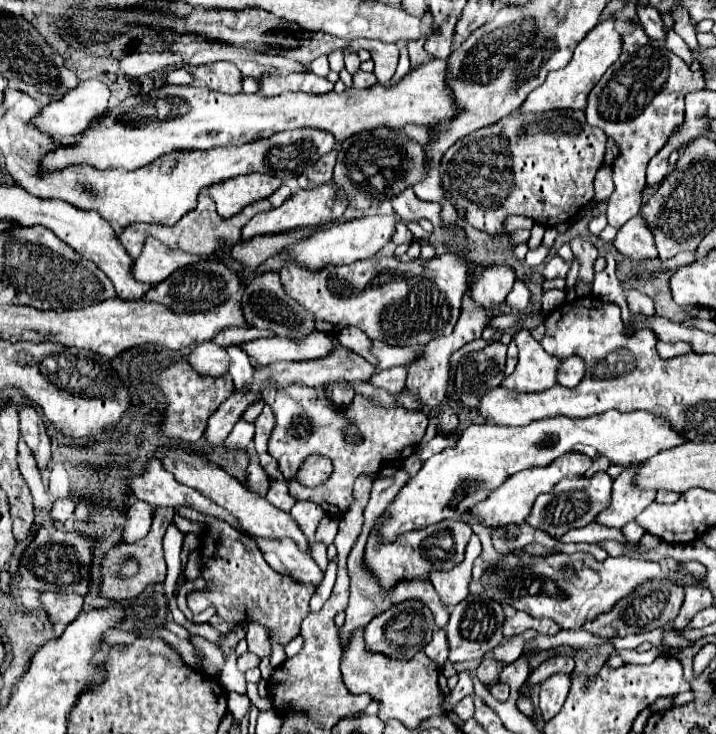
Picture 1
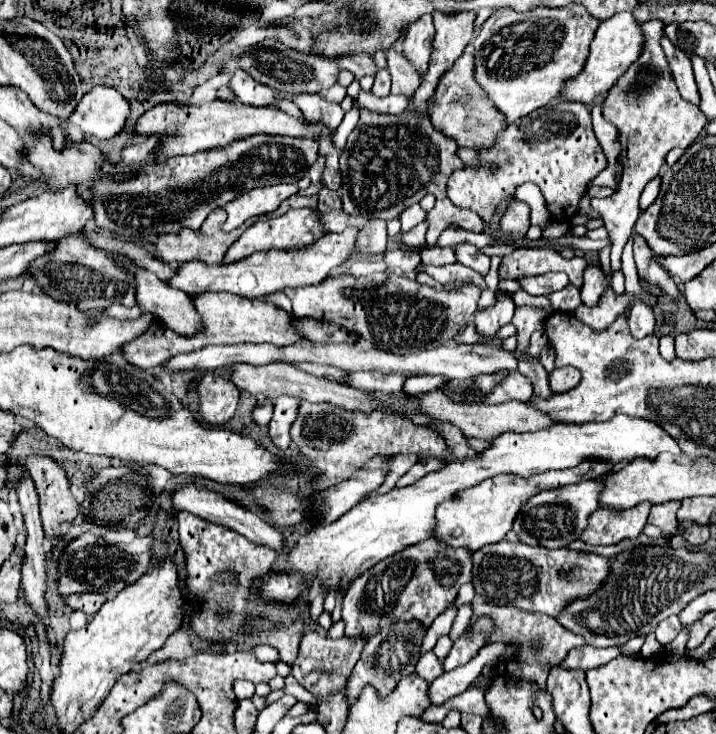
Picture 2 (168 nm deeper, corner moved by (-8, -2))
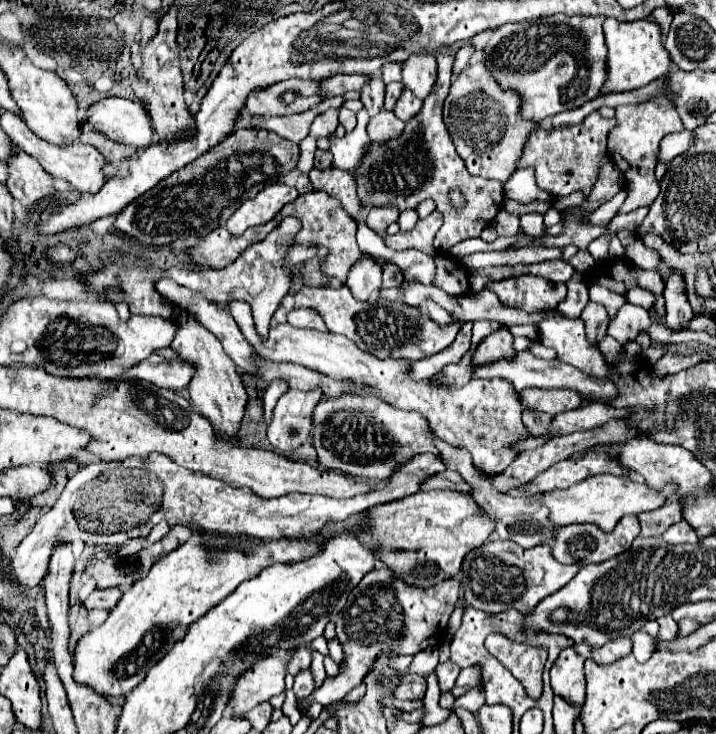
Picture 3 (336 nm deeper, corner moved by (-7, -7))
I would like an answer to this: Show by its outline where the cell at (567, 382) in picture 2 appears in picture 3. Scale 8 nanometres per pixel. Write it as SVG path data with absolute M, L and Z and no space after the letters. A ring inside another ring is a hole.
M522 389L518 393L524 409L544 411L550 415L558 415L568 409L578 409L582 405L582 397L570 389Z

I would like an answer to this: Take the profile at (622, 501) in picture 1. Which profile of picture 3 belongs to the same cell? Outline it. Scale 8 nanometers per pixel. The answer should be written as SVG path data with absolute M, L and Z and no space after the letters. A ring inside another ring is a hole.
M622 517L622 521L618 521L618 525L614 527L612 533L602 533L602 529L598 529L596 525L590 523L582 523L582 525L566 525L560 527L554 535L552 541L552 557L560 563L566 565L588 565L588 563L602 563L608 561L620 553L624 553L626 549L630 549L632 541L638 537L640 529L638 529L638 517Z

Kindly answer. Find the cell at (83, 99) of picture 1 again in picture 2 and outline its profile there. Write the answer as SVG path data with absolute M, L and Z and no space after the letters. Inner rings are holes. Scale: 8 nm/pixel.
M93 86L71 112L69 124L79 126L83 134L109 140L123 128L127 114L129 102L115 88Z

